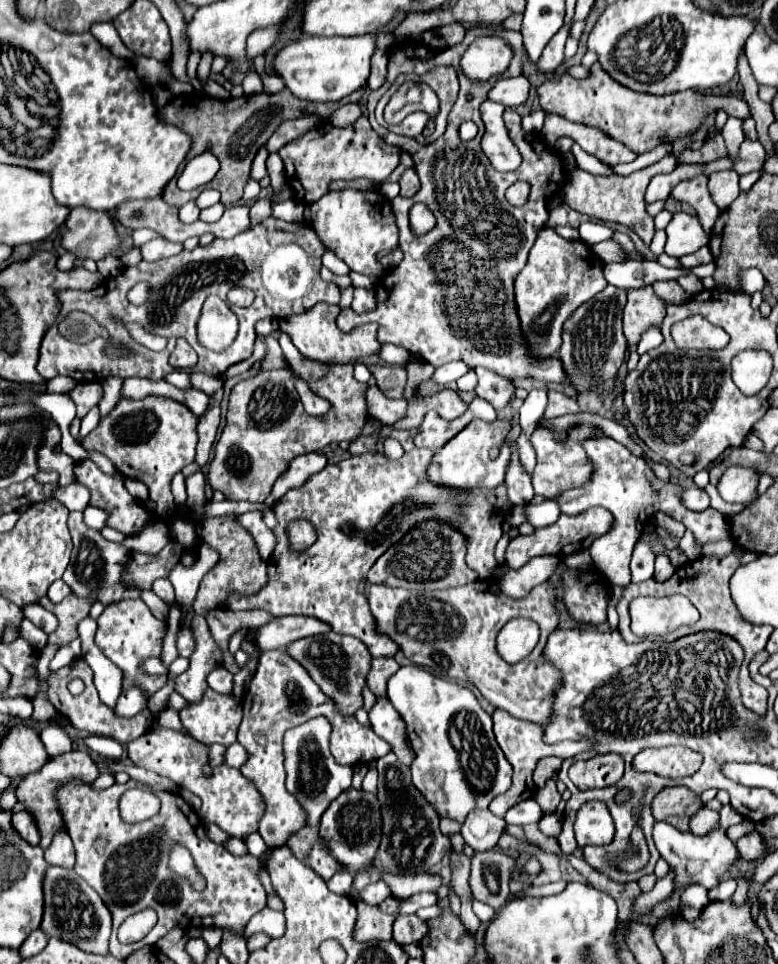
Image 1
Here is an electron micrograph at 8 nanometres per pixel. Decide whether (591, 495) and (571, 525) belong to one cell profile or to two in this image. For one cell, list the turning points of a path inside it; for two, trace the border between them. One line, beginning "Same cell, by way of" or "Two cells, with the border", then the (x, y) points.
Two cells, with the border (562, 513), (568, 515), (577, 515), (585, 513), (588, 509), (594, 509), (594, 507), (601, 507), (605, 508), (605, 510), (608, 510), (612, 514)

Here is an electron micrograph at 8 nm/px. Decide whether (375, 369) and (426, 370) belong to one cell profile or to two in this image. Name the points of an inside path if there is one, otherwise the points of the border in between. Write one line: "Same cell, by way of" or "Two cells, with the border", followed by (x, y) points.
Two cells, with the border (402, 398), (408, 378), (408, 374), (404, 365)

